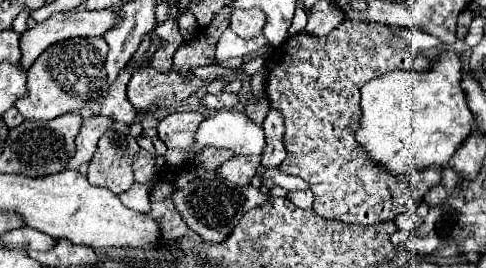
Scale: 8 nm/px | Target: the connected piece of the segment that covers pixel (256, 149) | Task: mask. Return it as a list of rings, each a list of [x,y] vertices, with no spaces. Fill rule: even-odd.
[[[221,110],[219,114],[205,118],[197,130],[197,154],[205,146],[229,148],[235,154],[261,154],[265,148],[263,126],[253,122],[245,112]]]

